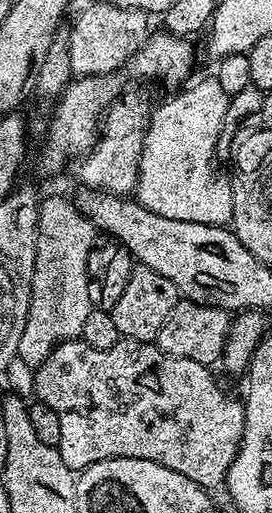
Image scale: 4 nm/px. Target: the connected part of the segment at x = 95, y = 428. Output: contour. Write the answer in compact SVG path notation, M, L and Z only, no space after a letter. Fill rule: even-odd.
M126 338L118 344L114 344L114 348L103 350L102 348L90 348L82 340L69 340L59 342L50 352L50 356L46 356L46 360L42 360L42 364L35 367L36 379L33 380L32 386L36 389L35 401L46 404L46 408L51 408L58 415L58 420L62 424L62 436L58 449L62 460L66 460L66 464L74 472L85 470L90 464L98 464L102 460L110 460L111 458L154 460L154 464L162 464L162 468L170 468L174 472L186 476L186 480L194 480L194 484L212 492L215 491L215 486L223 487L225 485L230 472L230 464L234 464L234 456L238 452L240 441L244 435L243 401L239 397L235 398L230 391L223 390L220 387L219 380L211 374L212 372L209 367L203 366L201 362L170 356L159 350L151 342L139 342L133 338Z

